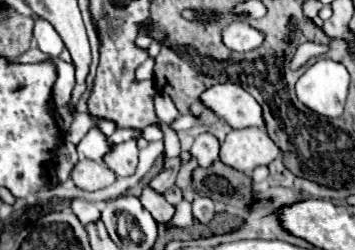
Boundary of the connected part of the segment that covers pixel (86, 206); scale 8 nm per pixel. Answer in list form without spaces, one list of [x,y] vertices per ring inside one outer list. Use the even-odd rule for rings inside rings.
[[[73,199],[71,207],[73,207],[73,213],[79,217],[79,221],[83,225],[97,223],[101,219],[101,211],[97,209],[95,203],[89,203],[89,201],[83,201],[83,199]]]

